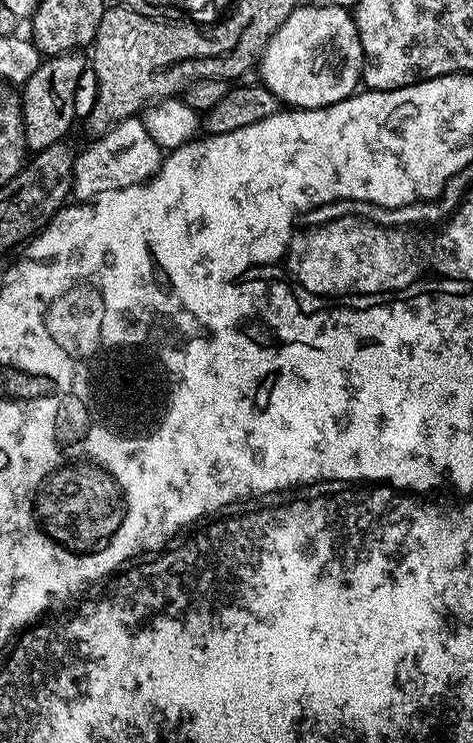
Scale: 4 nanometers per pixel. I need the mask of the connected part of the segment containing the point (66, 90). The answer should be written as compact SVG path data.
M83 51L63 52L41 59L38 70L34 70L34 74L22 86L19 93L20 113L24 116L24 137L33 153L61 143L65 139L63 136L71 130L72 123L77 123L74 89L85 70L86 56Z

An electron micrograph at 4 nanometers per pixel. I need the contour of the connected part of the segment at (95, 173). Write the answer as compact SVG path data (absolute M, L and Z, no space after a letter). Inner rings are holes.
M133 118L118 122L107 132L97 135L93 144L77 151L72 165L72 196L80 202L91 202L110 190L142 184L160 169L162 150L146 134L143 119Z

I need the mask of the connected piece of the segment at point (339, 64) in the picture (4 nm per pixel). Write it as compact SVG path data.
M313 2L305 3L303 6L294 9L286 18L286 22L282 22L282 26L278 26L278 30L268 39L268 44L264 51L258 57L258 72L260 68L259 83L265 88L269 88L275 94L276 99L281 105L291 106L293 108L325 108L334 102L342 102L347 96L353 95L361 87L362 77L364 74L364 51L362 50L362 42L358 38L358 30L356 29L356 17L347 8L339 8L338 6L322 6Z

